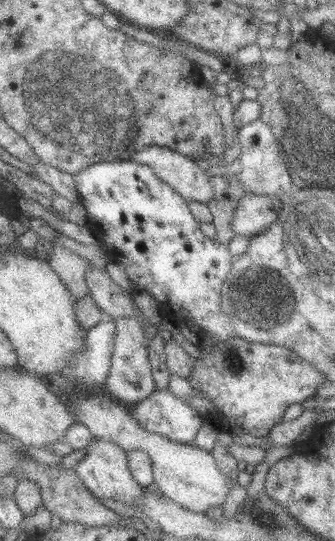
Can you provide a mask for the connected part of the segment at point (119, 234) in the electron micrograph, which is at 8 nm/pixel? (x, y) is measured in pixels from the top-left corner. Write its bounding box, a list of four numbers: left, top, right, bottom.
[75,159,236,342]

